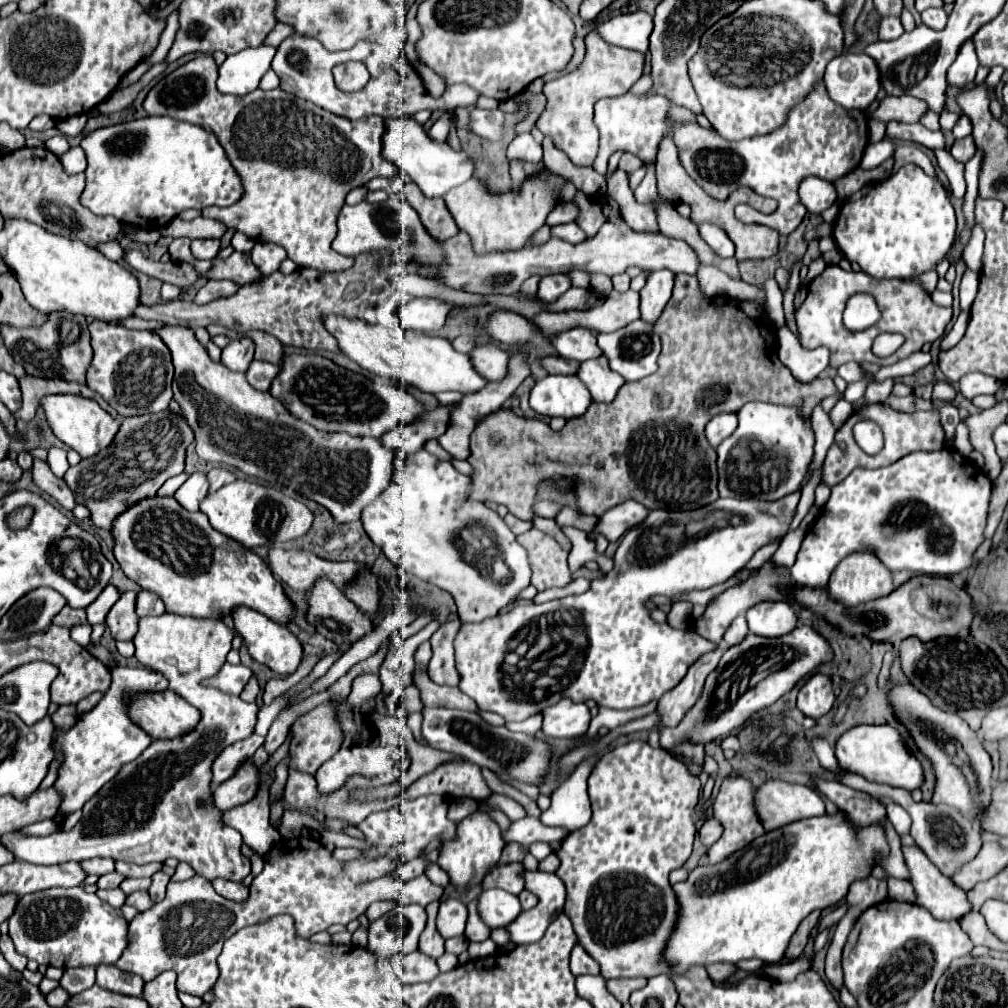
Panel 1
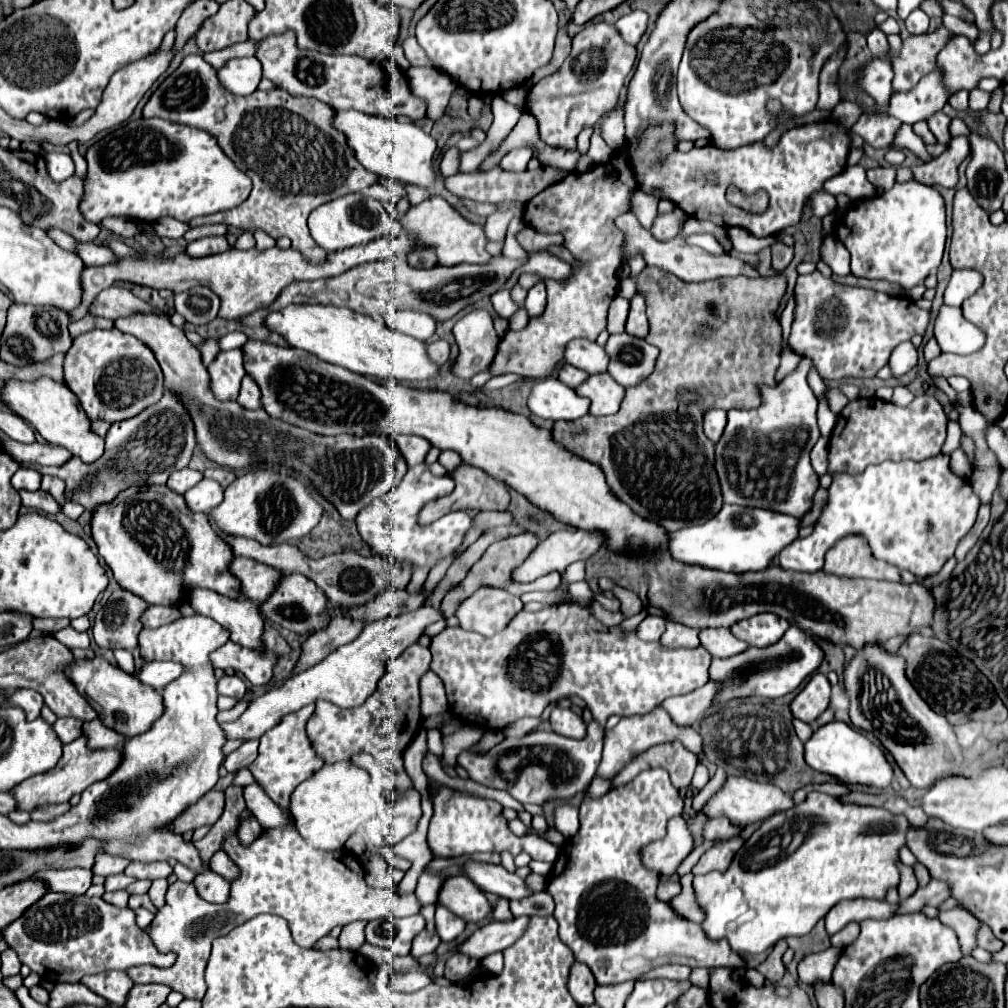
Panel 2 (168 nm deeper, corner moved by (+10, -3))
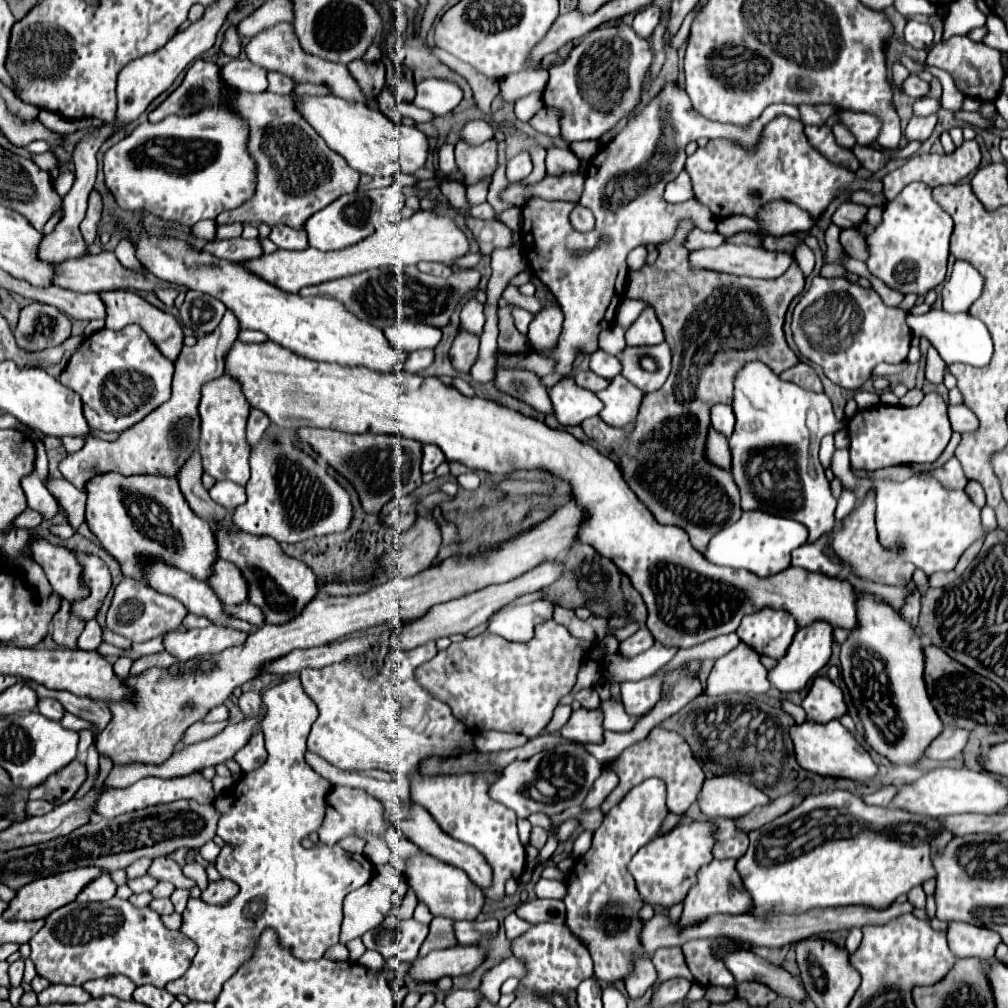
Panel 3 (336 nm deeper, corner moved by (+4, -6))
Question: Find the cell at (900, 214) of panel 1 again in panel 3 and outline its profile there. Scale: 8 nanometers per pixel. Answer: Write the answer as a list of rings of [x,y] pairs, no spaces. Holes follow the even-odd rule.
[[[911,182],[895,200],[885,204],[881,224],[865,238],[869,254],[865,264],[873,276],[901,294],[927,294],[945,278],[952,231],[953,220],[937,206],[933,188],[923,182]]]

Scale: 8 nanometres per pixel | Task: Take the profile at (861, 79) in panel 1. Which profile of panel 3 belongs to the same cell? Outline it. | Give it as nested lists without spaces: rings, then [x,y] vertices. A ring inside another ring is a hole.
[[[909,76],[903,82],[903,90],[905,90],[905,94],[909,94],[913,98],[921,98],[921,96],[925,96],[929,92],[929,84],[923,82],[923,80],[919,80],[917,76]]]

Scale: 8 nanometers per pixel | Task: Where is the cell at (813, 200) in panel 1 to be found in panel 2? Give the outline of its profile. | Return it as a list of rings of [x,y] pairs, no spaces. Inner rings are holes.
[[[817,191],[815,195],[811,195],[811,203],[813,203],[813,213],[815,217],[825,217],[831,211],[837,209],[837,201],[833,195],[827,195],[825,191]]]

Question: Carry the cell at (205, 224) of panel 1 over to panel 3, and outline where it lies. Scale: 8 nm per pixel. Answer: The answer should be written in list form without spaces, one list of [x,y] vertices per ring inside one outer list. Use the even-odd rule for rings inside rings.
[[[227,224],[227,226],[217,226],[215,238],[223,240],[223,238],[239,238],[241,236],[241,224]]]

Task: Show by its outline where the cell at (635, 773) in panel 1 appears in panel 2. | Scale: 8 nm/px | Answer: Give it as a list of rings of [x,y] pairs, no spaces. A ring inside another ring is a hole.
[[[649,769],[649,771],[643,771],[639,773],[631,783],[623,785],[623,787],[617,787],[617,789],[611,789],[607,795],[599,797],[599,799],[589,799],[589,797],[583,797],[581,801],[581,807],[579,807],[579,819],[581,819],[581,829],[575,837],[571,839],[565,839],[565,843],[561,845],[561,851],[559,851],[559,859],[555,861],[553,865],[553,871],[549,873],[549,887],[547,891],[553,895],[555,899],[555,919],[559,923],[559,937],[561,941],[575,953],[575,959],[579,963],[585,963],[595,979],[597,979],[597,985],[611,985],[611,983],[623,983],[623,981],[635,981],[639,975],[651,971],[653,967],[659,967],[659,965],[667,965],[667,963],[679,963],[679,965],[687,965],[687,967],[727,967],[727,969],[745,969],[745,959],[735,953],[727,939],[709,939],[705,935],[705,931],[701,929],[701,925],[695,925],[695,923],[685,923],[685,919],[679,919],[675,913],[669,911],[669,903],[661,903],[657,901],[655,897],[655,889],[657,889],[657,883],[659,883],[659,875],[647,871],[645,867],[641,867],[641,847],[645,847],[647,843],[655,841],[655,839],[661,839],[665,833],[667,833],[667,821],[675,815],[679,815],[683,811],[683,799],[679,797],[679,791],[675,791],[675,787],[671,787],[671,781],[669,781],[669,773],[665,769]]]

